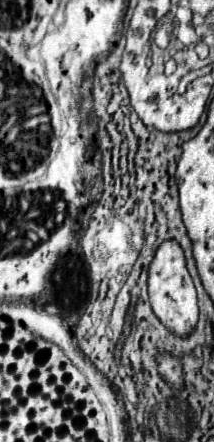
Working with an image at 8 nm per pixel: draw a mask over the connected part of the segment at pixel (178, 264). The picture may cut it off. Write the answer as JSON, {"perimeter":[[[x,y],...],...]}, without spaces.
{"perimeter":[[[165,241],[155,251],[155,259],[149,267],[149,301],[155,311],[155,315],[161,319],[161,323],[171,329],[177,335],[189,335],[191,329],[197,323],[197,293],[191,281],[191,275],[185,267],[185,257],[177,241]]]}

